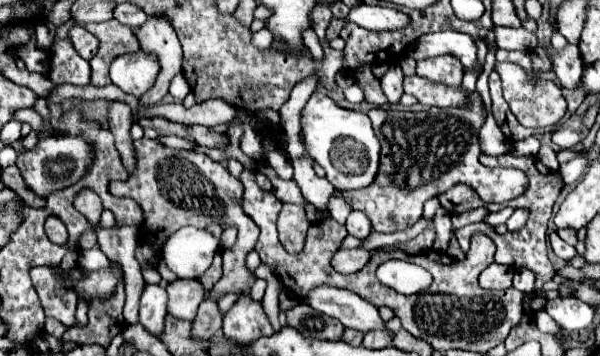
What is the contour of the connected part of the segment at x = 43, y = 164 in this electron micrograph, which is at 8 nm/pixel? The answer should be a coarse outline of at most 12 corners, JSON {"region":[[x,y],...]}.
{"region":[[50,136],[18,156],[38,196],[86,174],[86,140]]}

